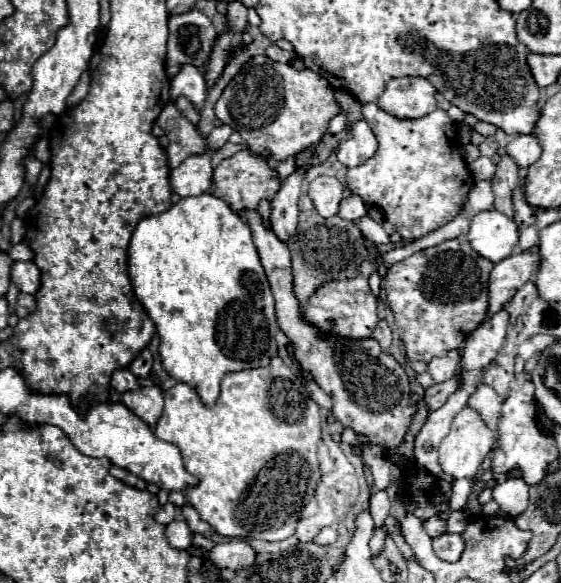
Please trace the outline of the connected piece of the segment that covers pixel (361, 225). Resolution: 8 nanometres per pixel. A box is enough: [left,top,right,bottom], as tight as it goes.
[355,216,389,244]

